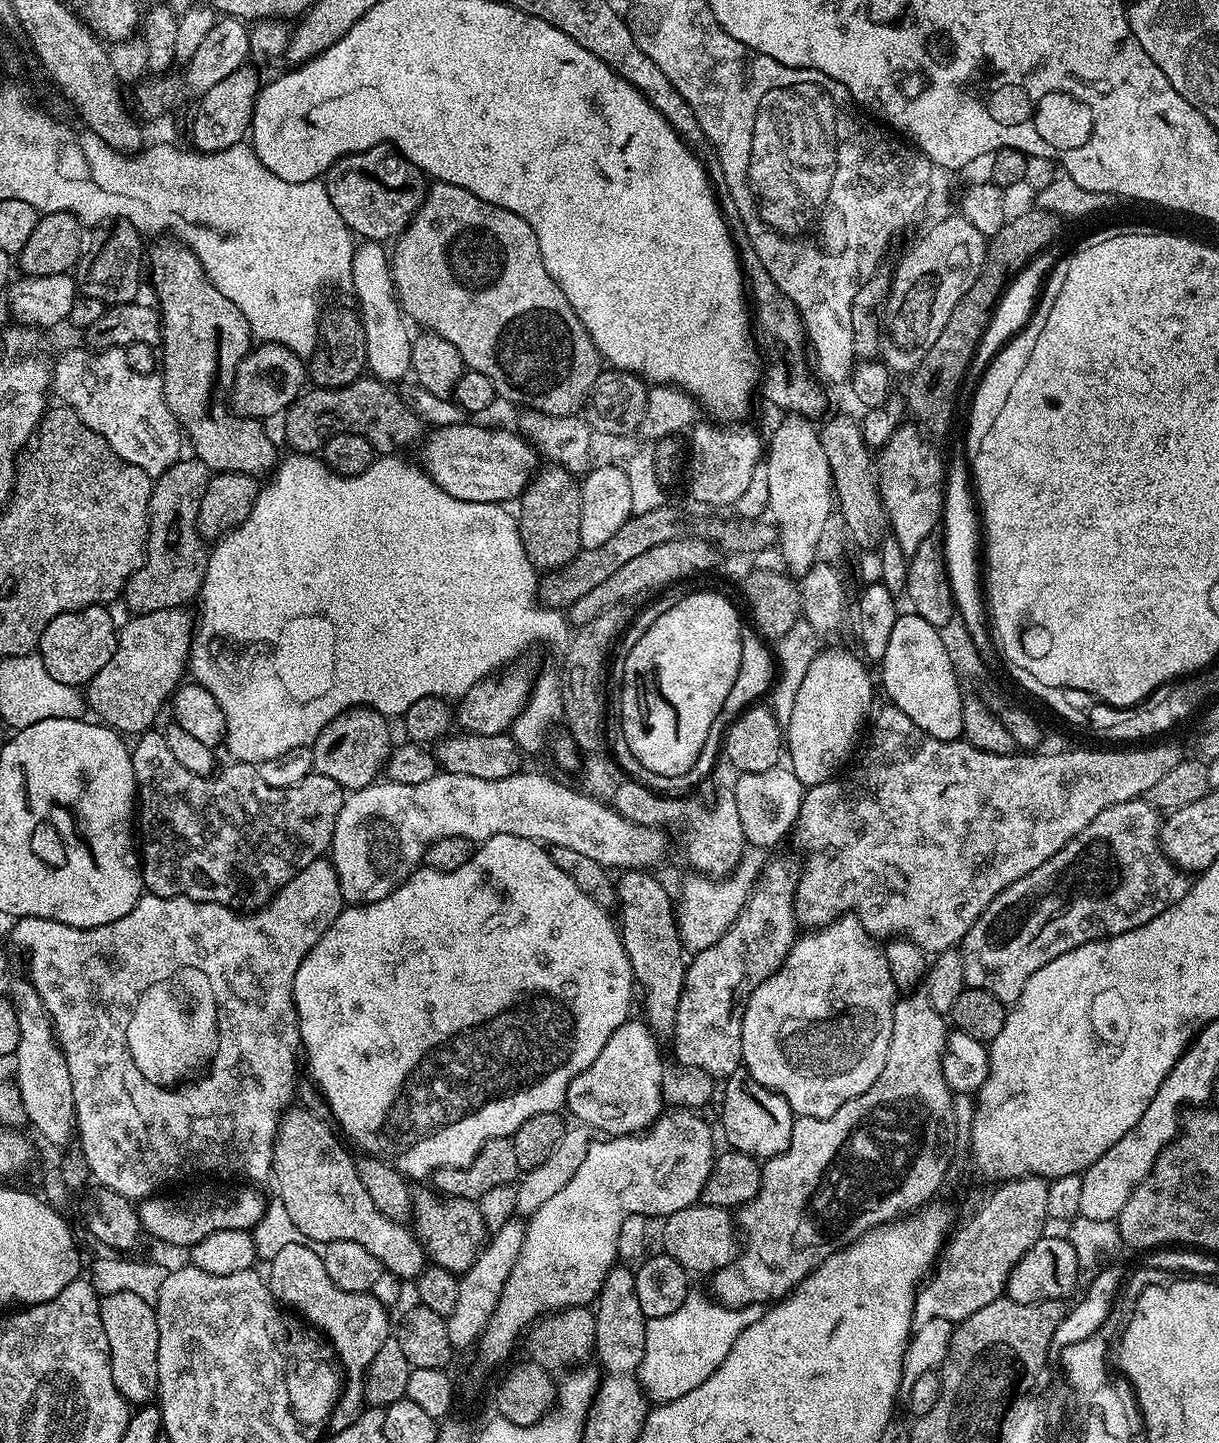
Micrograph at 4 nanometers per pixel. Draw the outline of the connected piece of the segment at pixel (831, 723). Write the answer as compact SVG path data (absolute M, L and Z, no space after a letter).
M836 648L817 651L808 666L802 685L796 692L793 708L786 720L784 734L786 752L787 755L788 752L790 754L789 767L805 788L831 779L837 773L836 768L857 749L858 743L856 742L864 722L867 723L868 717L866 716L872 704L872 682L862 664L863 659L859 655L856 656L846 650Z

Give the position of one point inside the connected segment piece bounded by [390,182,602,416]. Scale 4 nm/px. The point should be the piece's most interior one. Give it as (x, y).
(472, 272)

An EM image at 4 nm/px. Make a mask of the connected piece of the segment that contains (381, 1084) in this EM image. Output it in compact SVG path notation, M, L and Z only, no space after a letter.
M498 834L483 841L473 851L471 858L462 866L458 866L458 870L435 872L433 868L425 867L423 870L413 872L403 884L399 884L393 892L386 894L386 898L369 904L354 904L345 907L344 911L338 914L338 918L330 926L330 930L326 930L326 934L322 934L322 938L314 946L314 950L310 950L310 954L306 954L302 966L298 966L298 974L294 974L294 990L292 993L296 1003L296 1013L300 1019L302 1052L305 1057L308 1055L308 1068L312 1071L313 1081L311 1080L311 1083L315 1085L321 1097L326 1101L326 1108L328 1104L333 1118L344 1127L345 1133L343 1132L343 1135L345 1137L348 1135L364 1151L361 1153L378 1160L384 1160L392 1167L397 1168L405 1177L424 1176L424 1178L428 1178L431 1177L434 1170L439 1168L465 1168L466 1165L474 1162L474 1158L484 1149L488 1140L510 1138L530 1118L534 1118L543 1112L563 1109L568 1099L570 1082L578 1073L586 1070L586 1066L590 1066L598 1058L598 1054L601 1054L606 1042L610 1041L610 1036L630 1019L628 1007L632 1004L632 984L634 985L634 977L630 966L630 958L624 949L624 943L620 937L620 930L613 913L602 907L594 898L587 896L565 872L558 870L558 866L554 866L549 849L545 845L535 840L518 838L514 834Z

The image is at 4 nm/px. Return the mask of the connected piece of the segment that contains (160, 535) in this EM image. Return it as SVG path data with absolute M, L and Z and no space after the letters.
M181 458L176 461L174 466L167 468L161 476L155 477L152 485L152 499L173 500L176 505L168 508L161 518L160 524L153 523L148 534L148 555L144 565L134 573L128 580L128 585L123 590L123 599L128 599L128 604L136 614L153 612L154 610L166 610L167 608L178 608L187 605L187 600L197 595L201 586L204 584L204 575L208 572L209 549L204 549L205 541L201 534L194 534L194 529L198 526L199 507L202 503L204 485L210 476L210 470L201 460L195 458Z

